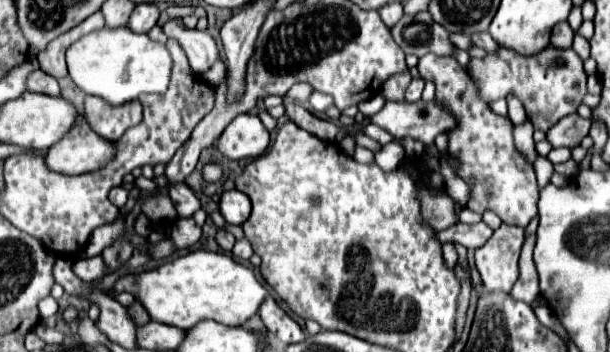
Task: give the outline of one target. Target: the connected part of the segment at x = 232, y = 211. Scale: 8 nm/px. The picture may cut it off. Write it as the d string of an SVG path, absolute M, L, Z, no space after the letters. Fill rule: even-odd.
M227 190L221 196L219 208L229 224L243 224L251 214L251 200L239 190Z

